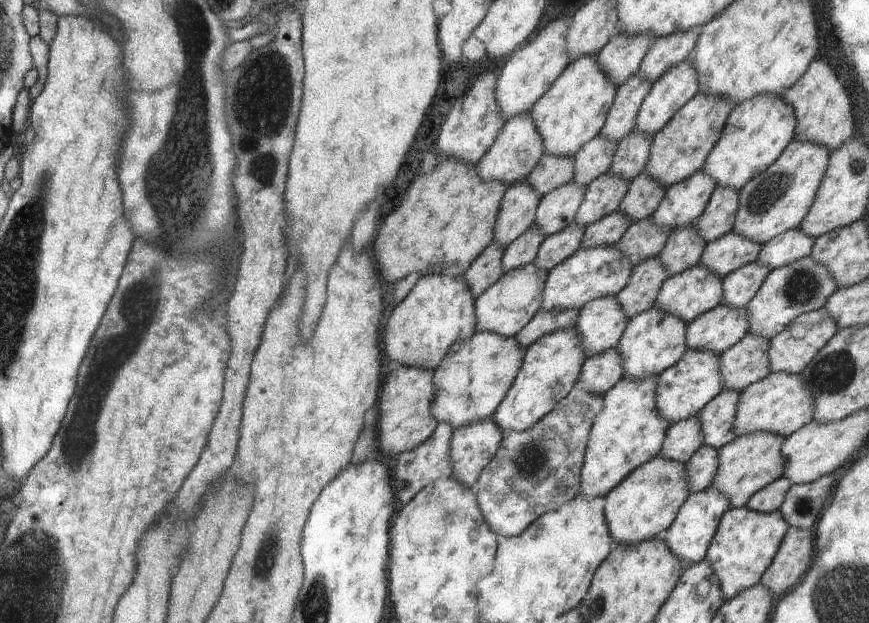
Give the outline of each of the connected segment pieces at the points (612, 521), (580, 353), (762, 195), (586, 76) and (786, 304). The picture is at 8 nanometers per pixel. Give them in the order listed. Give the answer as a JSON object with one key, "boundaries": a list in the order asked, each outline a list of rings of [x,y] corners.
{"boundaries":[[[[658,454],[606,495],[607,525],[615,544],[640,545],[674,524],[680,508],[691,494],[685,479],[686,467],[686,462]]],[[[560,329],[541,336],[527,348],[522,366],[511,386],[512,394],[508,394],[508,402],[504,402],[500,410],[495,410],[493,419],[504,432],[532,429],[571,392],[587,357],[583,336],[576,329]]],[[[794,138],[770,168],[752,177],[739,190],[739,210],[734,231],[762,246],[787,230],[798,229],[818,196],[829,161],[830,150],[827,146]]],[[[596,55],[580,57],[568,65],[568,74],[540,97],[540,106],[529,114],[535,122],[536,130],[546,143],[546,152],[560,157],[574,157],[588,142],[600,136],[606,124],[611,106],[618,95],[618,86],[599,65]]],[[[810,255],[799,258],[786,266],[772,269],[759,292],[747,304],[750,316],[750,332],[770,340],[782,333],[801,314],[822,309],[831,294],[838,288],[831,270],[813,259]]]]}

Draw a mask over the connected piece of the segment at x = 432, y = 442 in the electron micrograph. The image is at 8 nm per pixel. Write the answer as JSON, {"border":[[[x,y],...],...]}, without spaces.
{"border":[[[439,422],[431,438],[424,441],[418,448],[400,453],[396,456],[396,465],[393,469],[392,486],[395,487],[397,501],[402,505],[414,500],[428,485],[435,484],[439,478],[448,478],[454,473],[454,463],[451,461],[451,438],[454,428],[449,422]]]}

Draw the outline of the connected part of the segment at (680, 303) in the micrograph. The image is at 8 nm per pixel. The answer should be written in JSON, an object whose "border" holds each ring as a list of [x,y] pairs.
{"border":[[[696,265],[683,273],[669,276],[659,290],[658,300],[654,307],[661,311],[672,313],[684,322],[694,321],[696,317],[711,311],[723,302],[723,278],[704,265]]]}

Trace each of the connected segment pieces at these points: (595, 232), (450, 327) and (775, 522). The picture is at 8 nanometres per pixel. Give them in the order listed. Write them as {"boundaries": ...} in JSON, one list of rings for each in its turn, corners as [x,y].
{"boundaries":[[[[619,210],[607,214],[606,217],[599,218],[594,224],[586,226],[581,248],[612,247],[622,238],[631,223],[632,220],[624,213],[620,213]]],[[[426,274],[390,314],[384,336],[385,353],[392,360],[392,365],[412,365],[434,372],[446,360],[456,342],[472,338],[477,324],[475,296],[462,276]]],[[[744,505],[730,507],[723,514],[722,524],[719,525],[708,549],[707,561],[719,578],[724,601],[738,596],[744,589],[750,589],[762,581],[763,574],[770,568],[789,528],[787,519],[779,510],[763,513],[750,510]]]]}

